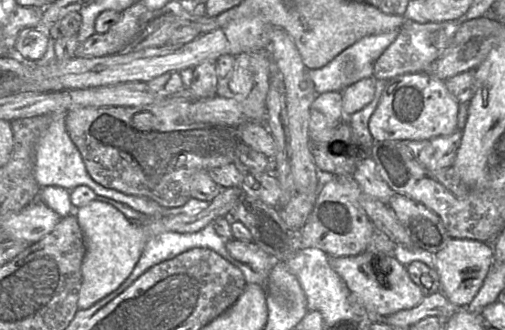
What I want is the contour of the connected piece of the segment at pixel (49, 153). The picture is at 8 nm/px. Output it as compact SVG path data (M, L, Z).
M65 112L51 114L51 122L48 128L42 133L37 141L34 154L34 176L41 188L56 186L72 191L77 186L84 185L89 187L96 195L122 203L147 217L157 219L169 216L165 215L167 208L162 207L148 198L127 195L120 191L103 187L95 182L88 174L83 159L67 132Z

